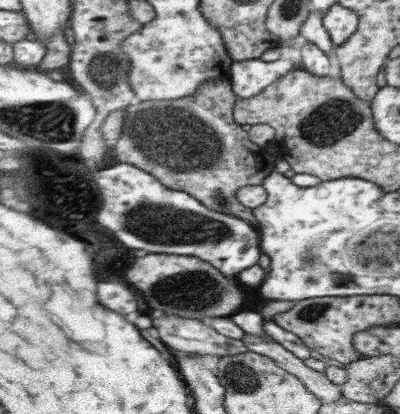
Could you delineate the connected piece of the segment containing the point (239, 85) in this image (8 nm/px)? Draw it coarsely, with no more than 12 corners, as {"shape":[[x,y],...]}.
{"shape":[[282,59],[233,63],[230,80],[241,99],[262,94],[288,75]]}

